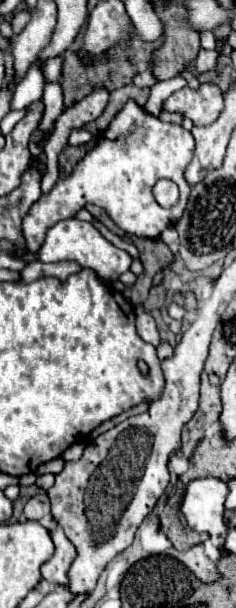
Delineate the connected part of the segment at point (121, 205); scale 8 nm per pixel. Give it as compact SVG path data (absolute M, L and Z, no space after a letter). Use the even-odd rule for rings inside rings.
M129 101L117 117L111 121L109 129L99 135L99 141L93 151L75 167L67 179L59 179L49 195L31 207L29 215L23 219L23 235L29 251L37 251L45 239L47 227L55 225L61 219L75 217L75 211L93 203L111 217L111 221L133 235L155 239L159 233L179 221L183 207L189 199L189 183L183 179L183 169L191 161L195 141L191 133L181 125L163 123L157 117L145 113L139 105ZM159 179L171 179L179 187L179 201L171 209L161 207L153 197L153 185Z

